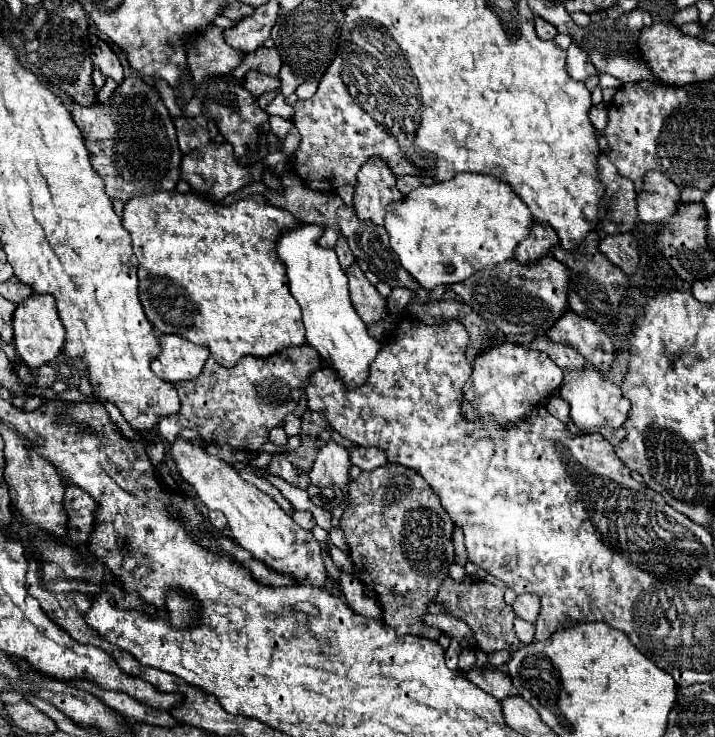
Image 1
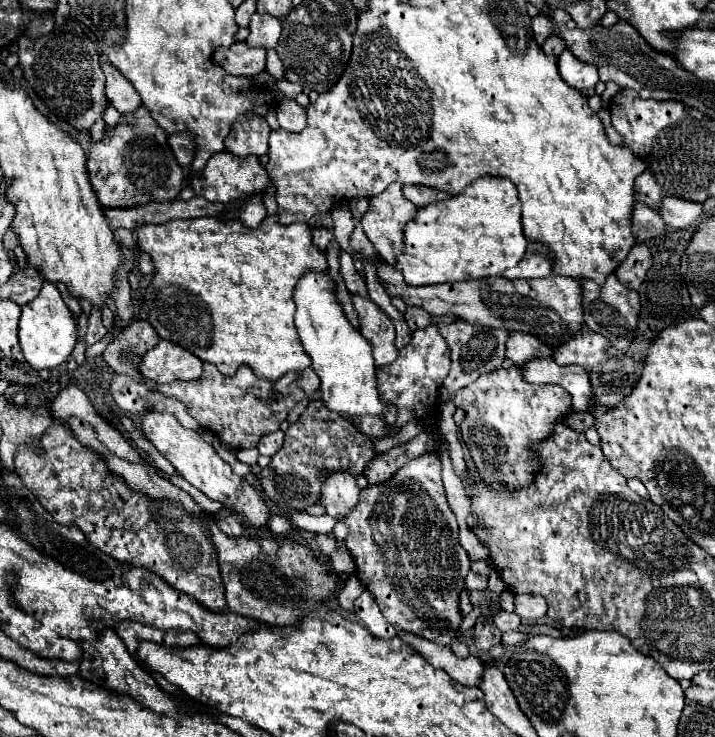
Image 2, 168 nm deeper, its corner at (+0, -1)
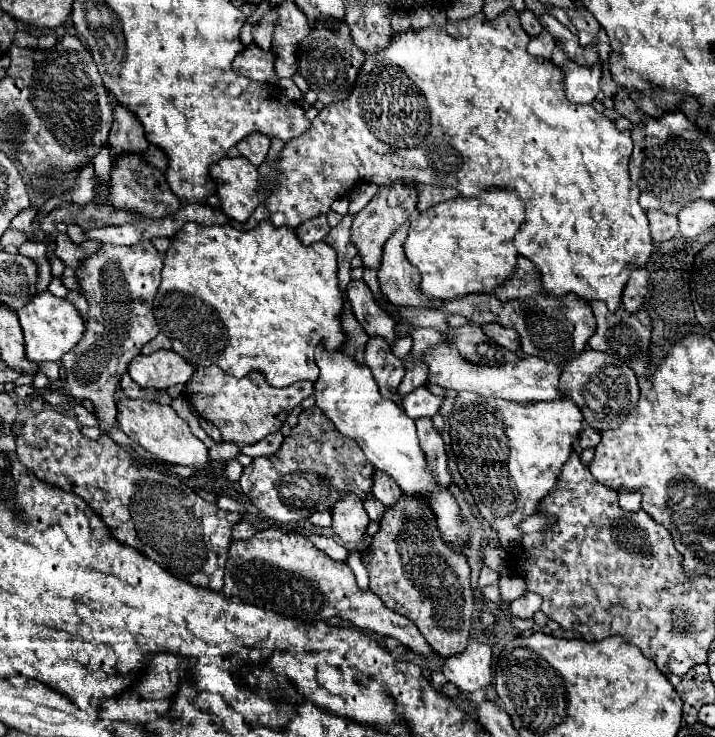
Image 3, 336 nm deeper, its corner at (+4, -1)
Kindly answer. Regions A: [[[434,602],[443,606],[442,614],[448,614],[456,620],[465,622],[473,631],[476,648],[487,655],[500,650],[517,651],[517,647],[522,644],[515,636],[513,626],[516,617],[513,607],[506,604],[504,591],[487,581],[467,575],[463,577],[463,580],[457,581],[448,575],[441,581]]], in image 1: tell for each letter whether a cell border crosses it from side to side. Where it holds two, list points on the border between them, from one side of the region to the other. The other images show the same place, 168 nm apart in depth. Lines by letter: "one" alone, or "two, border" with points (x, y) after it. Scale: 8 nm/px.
A: one

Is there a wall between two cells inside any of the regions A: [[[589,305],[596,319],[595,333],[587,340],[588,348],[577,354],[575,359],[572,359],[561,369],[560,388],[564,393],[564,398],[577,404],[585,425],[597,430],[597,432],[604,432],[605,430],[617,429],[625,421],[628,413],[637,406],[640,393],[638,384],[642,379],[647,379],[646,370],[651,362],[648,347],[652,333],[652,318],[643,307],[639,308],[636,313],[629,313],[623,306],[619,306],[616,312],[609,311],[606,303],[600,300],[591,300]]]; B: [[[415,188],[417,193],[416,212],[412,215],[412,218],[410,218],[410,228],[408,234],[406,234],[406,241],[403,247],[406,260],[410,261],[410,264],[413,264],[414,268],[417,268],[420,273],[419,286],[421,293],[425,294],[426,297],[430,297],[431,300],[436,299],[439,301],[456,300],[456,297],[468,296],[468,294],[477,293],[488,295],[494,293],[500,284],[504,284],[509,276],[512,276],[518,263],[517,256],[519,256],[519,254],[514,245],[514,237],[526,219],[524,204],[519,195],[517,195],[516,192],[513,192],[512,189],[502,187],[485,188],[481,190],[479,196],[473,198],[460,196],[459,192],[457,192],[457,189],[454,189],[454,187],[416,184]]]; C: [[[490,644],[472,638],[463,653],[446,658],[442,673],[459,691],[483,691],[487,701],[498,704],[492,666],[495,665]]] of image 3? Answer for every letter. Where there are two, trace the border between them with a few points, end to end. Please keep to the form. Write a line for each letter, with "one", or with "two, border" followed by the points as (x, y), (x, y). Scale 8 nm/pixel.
A: two, border (588, 348), (608, 352), (621, 359), (636, 374), (639, 380)
B: two, border (460, 196), (437, 202), (422, 211), (416, 212)
C: one

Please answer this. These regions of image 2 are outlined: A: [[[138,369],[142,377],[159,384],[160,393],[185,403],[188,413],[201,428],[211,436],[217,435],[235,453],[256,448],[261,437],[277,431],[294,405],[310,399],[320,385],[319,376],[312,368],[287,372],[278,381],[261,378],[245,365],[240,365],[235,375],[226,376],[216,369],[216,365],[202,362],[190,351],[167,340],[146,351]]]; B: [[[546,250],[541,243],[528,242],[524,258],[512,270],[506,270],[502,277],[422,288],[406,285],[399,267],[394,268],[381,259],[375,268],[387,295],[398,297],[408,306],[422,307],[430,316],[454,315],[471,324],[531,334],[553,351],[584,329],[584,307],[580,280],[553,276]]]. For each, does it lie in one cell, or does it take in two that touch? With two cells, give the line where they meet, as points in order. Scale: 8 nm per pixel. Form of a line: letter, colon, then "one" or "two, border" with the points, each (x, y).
A: two, border (203, 362), (201, 365), (202, 372), (196, 379), (176, 380), (159, 384)
B: two, border (551, 274), (544, 277), (518, 277), (511, 279), (503, 276)

